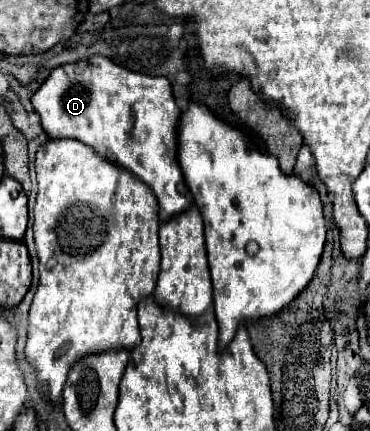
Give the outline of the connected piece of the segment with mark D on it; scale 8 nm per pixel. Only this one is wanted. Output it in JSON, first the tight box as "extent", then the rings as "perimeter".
{"extent":[31,56,193,220],"perimeter":[[[91,56],[87,60],[63,64],[55,68],[41,88],[31,96],[35,112],[41,116],[41,126],[49,138],[73,138],[91,146],[101,158],[115,160],[117,166],[129,170],[135,178],[147,184],[159,206],[159,220],[171,220],[191,208],[193,198],[183,178],[177,158],[177,130],[179,130],[179,108],[173,100],[169,80],[163,76],[145,76],[115,66],[109,58]]]}

